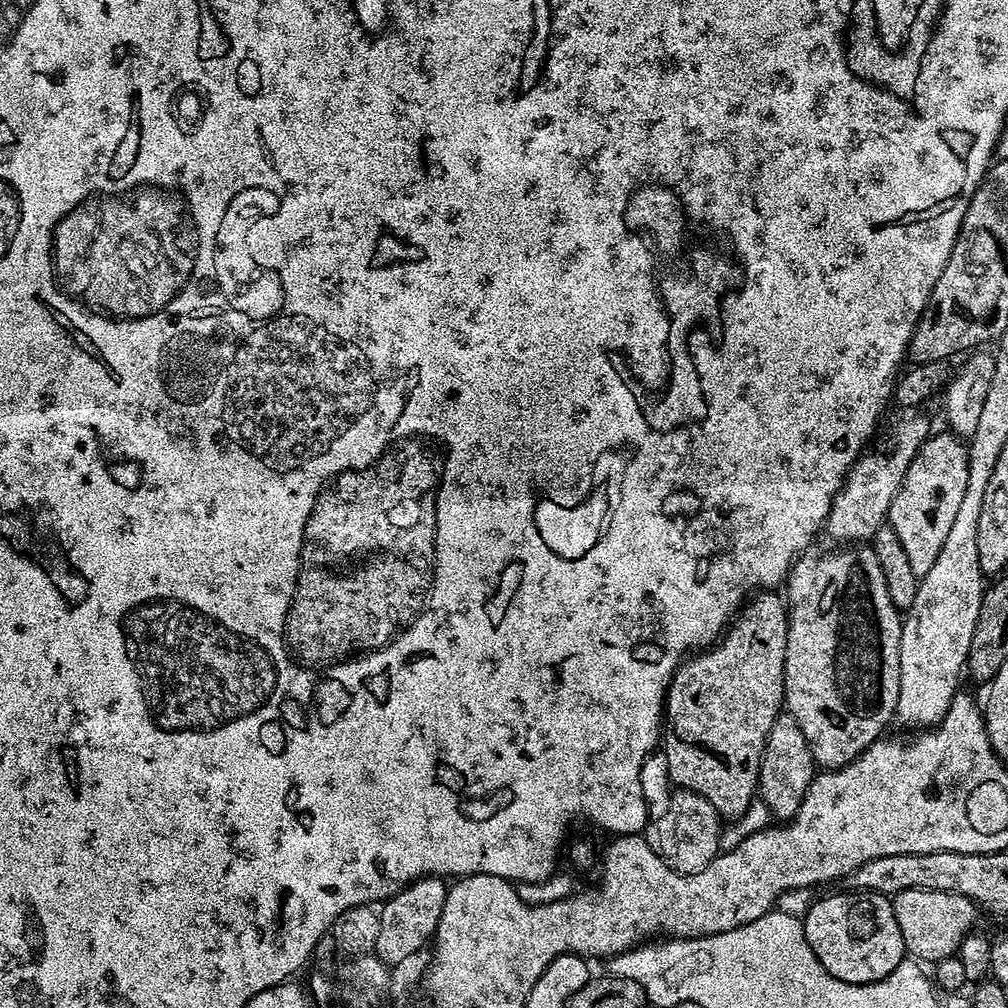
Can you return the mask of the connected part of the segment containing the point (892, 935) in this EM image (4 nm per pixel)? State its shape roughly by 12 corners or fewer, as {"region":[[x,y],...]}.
{"region":[[843,891],[803,913],[834,978],[873,984],[905,960],[889,897]]}

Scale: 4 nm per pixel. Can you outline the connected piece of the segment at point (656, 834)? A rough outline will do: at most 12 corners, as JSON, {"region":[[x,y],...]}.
{"region":[[673,791],[642,835],[668,868],[693,876],[719,855],[722,818]]}

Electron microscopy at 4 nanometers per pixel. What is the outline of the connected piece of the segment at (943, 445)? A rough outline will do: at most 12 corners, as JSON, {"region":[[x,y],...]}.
{"region":[[930,435],[889,508],[916,576],[966,494],[968,444]]}

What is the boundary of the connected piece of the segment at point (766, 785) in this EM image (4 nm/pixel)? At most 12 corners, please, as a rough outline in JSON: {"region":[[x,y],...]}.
{"region":[[790,718],[764,739],[759,799],[787,822],[814,779],[810,746]]}

